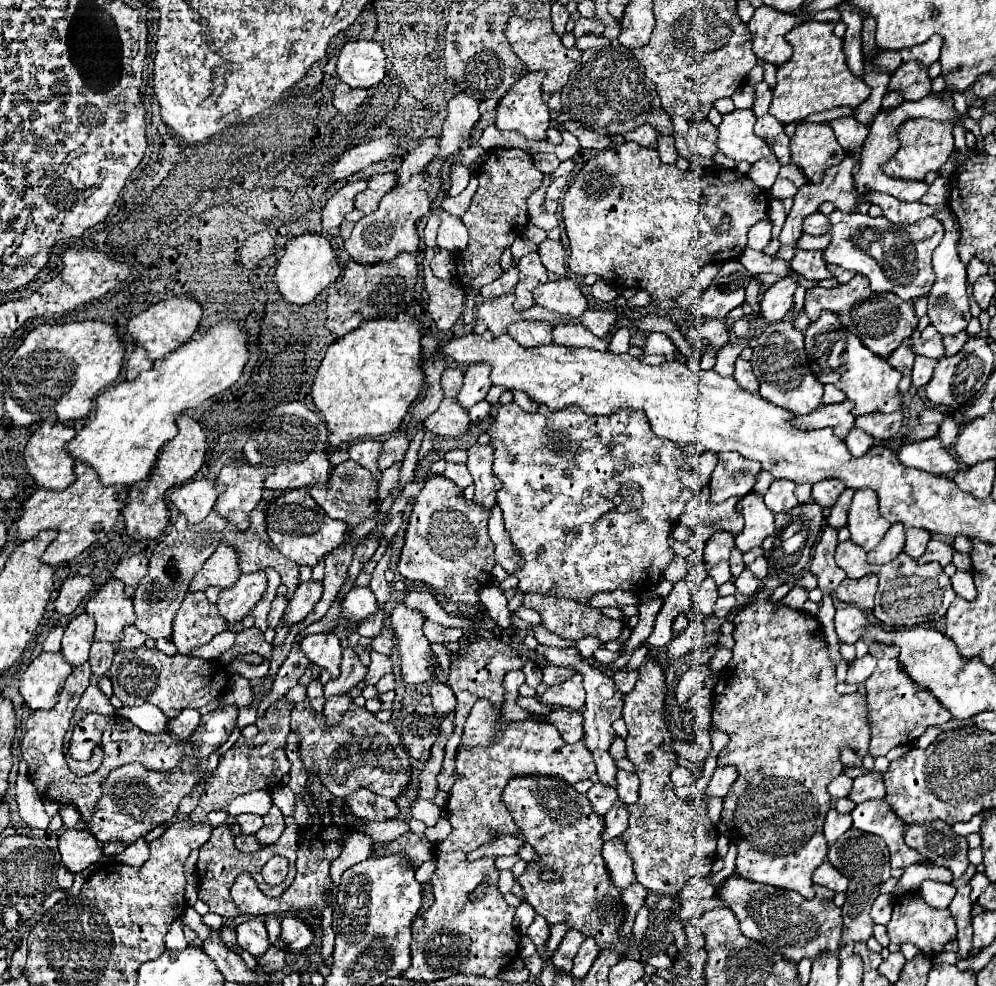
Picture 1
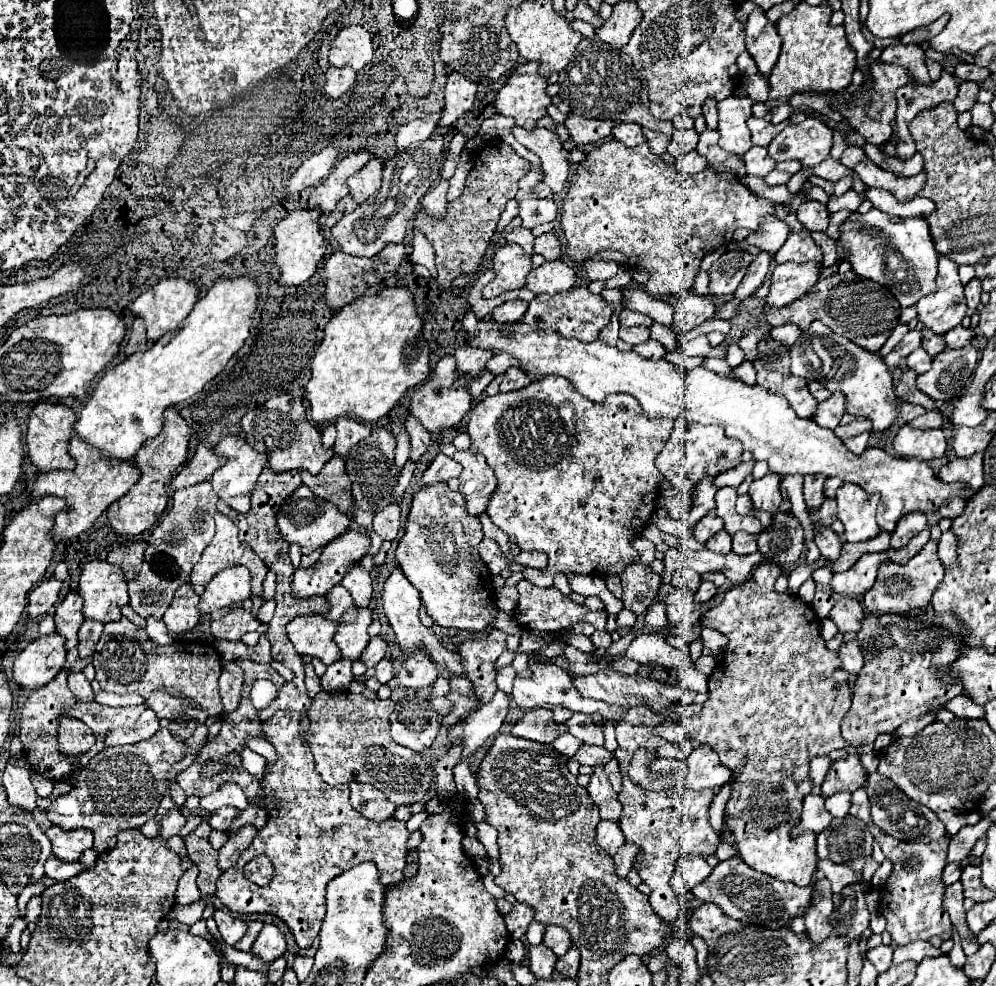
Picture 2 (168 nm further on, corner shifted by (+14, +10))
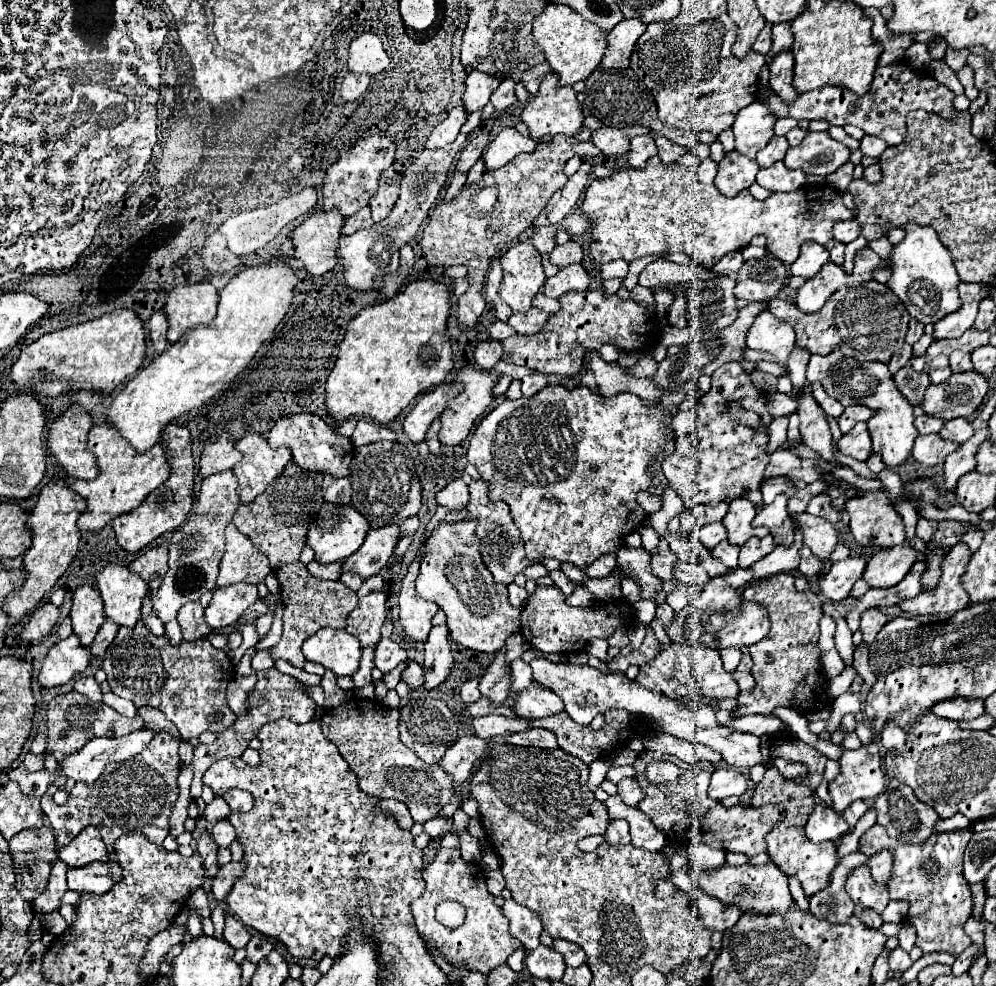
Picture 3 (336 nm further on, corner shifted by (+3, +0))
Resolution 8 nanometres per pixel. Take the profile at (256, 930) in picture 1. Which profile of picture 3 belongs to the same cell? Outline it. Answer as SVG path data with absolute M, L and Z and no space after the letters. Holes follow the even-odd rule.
M227 916L225 920L225 928L223 928L223 938L225 942L229 942L233 948L245 948L249 938L251 938L251 932L233 916Z

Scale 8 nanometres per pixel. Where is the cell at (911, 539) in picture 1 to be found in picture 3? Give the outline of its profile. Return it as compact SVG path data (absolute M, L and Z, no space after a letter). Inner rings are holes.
M919 518L919 522L917 522L917 536L919 536L919 538L923 538L925 542L929 542L935 532L937 532L937 522Z

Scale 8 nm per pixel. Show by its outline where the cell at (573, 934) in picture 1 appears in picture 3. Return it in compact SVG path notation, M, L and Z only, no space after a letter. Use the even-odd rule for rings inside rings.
M555 940L553 942L553 950L563 954L567 966L575 966L577 968L577 966L585 964L585 952L577 944L573 944L569 940Z

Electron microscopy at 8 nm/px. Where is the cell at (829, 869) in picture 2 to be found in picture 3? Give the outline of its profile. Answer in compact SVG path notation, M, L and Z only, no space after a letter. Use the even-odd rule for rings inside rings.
M863 864L853 870L853 874L847 878L847 894L855 904L863 904L867 908L873 908L875 912L883 912L889 904L889 892L885 884L877 884L869 872L869 868Z

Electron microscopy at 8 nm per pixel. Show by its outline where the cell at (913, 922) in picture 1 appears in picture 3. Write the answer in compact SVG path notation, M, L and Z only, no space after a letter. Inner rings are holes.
M879 824L869 828L861 840L861 852L873 856L887 848L893 854L893 872L887 880L891 900L909 900L909 922L917 928L917 946L923 952L949 952L959 956L971 938L963 926L973 914L973 894L967 880L963 880L963 852L973 836L973 830L953 830L933 834L923 844L903 844L887 836Z

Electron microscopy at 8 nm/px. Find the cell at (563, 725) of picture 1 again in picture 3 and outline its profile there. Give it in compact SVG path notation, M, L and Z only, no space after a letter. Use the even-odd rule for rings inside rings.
M533 728L527 732L519 732L519 734L509 734L505 738L505 742L513 744L513 746L537 746L537 748L547 748L547 750L557 748L555 736L543 728Z

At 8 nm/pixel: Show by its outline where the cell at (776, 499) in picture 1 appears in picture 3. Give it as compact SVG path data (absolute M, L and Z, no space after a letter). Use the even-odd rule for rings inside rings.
M779 494L771 504L757 512L753 526L767 526L775 544L791 546L793 544L793 520L787 514L787 496Z

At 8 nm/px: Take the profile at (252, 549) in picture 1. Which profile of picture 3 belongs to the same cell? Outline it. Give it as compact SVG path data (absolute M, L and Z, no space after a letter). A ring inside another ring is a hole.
M289 462L285 472L281 472L263 494L259 494L251 506L239 506L233 516L233 524L251 538L253 546L259 548L271 562L271 570L281 584L283 612L283 638L271 648L275 660L283 658L297 668L303 668L305 656L301 644L323 626L345 628L347 616L357 608L357 594L349 590L341 580L329 582L319 580L309 574L307 566L301 564L301 550L305 548L307 530L311 520L319 514L323 506L323 474L303 472L303 468Z

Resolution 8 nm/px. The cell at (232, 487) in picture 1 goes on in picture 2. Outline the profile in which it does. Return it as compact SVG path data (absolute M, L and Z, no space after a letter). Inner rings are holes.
M226 436L222 438L216 446L214 452L220 454L222 458L226 458L226 464L220 466L214 474L212 474L212 488L216 490L218 498L224 500L232 510L236 512L246 512L250 508L250 494L254 490L256 478L260 476L260 472L264 470L268 456L266 454L258 454L256 450L252 450L240 436Z

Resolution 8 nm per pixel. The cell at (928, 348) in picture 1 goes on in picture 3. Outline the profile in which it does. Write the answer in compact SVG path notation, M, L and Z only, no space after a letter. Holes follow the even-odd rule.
M957 350L957 352L953 352L953 354L949 356L949 360L951 360L951 370L953 370L953 372L967 372L967 370L973 370L971 356L969 356L967 352Z

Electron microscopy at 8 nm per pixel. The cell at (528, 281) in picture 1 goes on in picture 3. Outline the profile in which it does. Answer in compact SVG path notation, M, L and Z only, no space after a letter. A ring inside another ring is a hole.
M517 244L501 256L501 268L501 298L513 312L527 312L533 308L531 302L545 284L541 254L531 244Z

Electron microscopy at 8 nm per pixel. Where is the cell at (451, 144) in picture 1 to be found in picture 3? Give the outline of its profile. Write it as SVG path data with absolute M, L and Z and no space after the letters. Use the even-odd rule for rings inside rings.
M471 70L467 76L467 90L463 96L463 104L465 104L467 112L481 110L489 102L489 96L499 86L499 82L501 80L495 76L487 76L485 72Z

